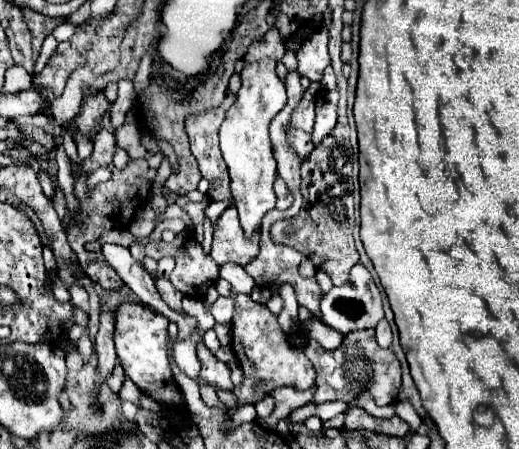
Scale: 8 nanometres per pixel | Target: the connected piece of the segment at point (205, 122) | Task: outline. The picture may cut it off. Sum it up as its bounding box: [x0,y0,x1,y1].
[187,95,235,201]

